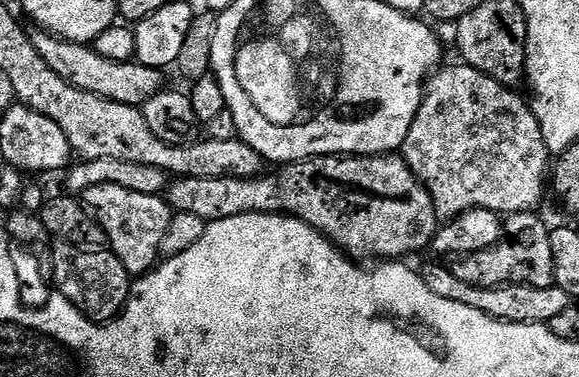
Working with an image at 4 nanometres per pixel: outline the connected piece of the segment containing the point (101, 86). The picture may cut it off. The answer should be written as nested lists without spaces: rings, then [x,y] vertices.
[[[34,31],[31,39],[35,50],[39,50],[43,62],[47,62],[47,66],[51,66],[51,70],[55,70],[59,78],[63,78],[67,83],[73,84],[84,92],[90,92],[132,108],[141,108],[151,97],[166,87],[165,80],[161,77],[164,76],[162,69],[143,66],[136,62],[118,62],[111,58],[103,58],[103,54],[99,54],[96,47],[76,44],[70,40],[60,40],[50,32]]]

